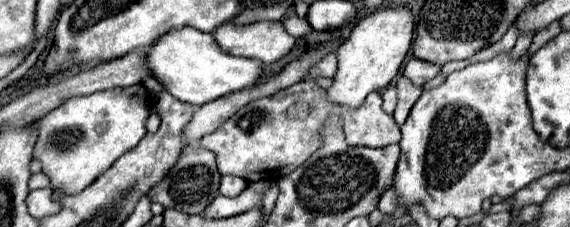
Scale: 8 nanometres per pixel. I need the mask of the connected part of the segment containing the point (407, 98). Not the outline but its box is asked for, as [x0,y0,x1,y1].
[394,76,422,126]

